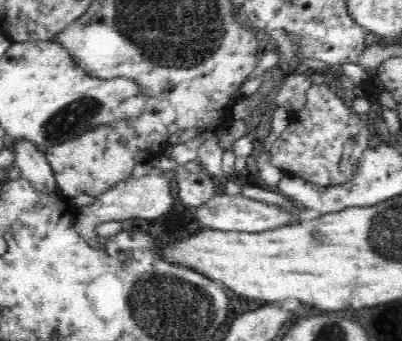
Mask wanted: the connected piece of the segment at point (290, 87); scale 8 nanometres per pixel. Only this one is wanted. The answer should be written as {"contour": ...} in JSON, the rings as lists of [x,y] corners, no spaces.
{"contour":[[[312,72],[304,74],[288,73],[276,96],[276,104],[297,114],[305,106],[307,90],[313,86]]]}

